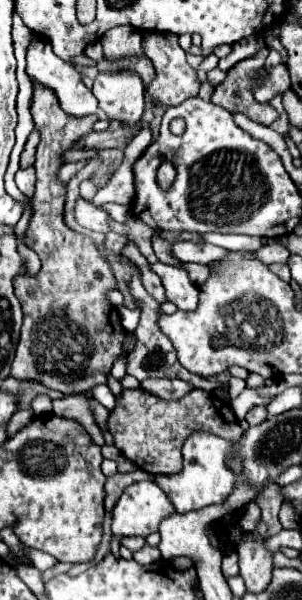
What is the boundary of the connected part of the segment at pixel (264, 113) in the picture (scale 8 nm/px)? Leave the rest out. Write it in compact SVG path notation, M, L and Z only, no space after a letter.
M268 49L236 63L226 73L224 83L220 83L214 89L212 103L220 105L232 113L236 113L236 111L244 113L262 125L270 125L278 117L276 111L270 105L256 103L252 97L254 81L258 81L258 77L262 77L262 67L264 67L266 55L268 55Z

